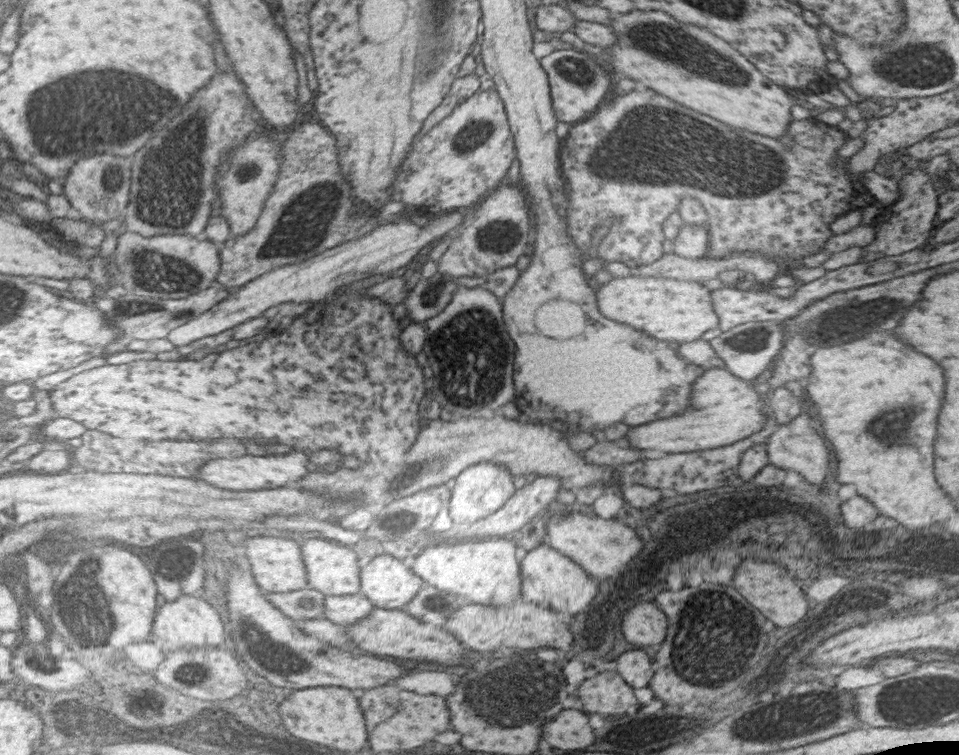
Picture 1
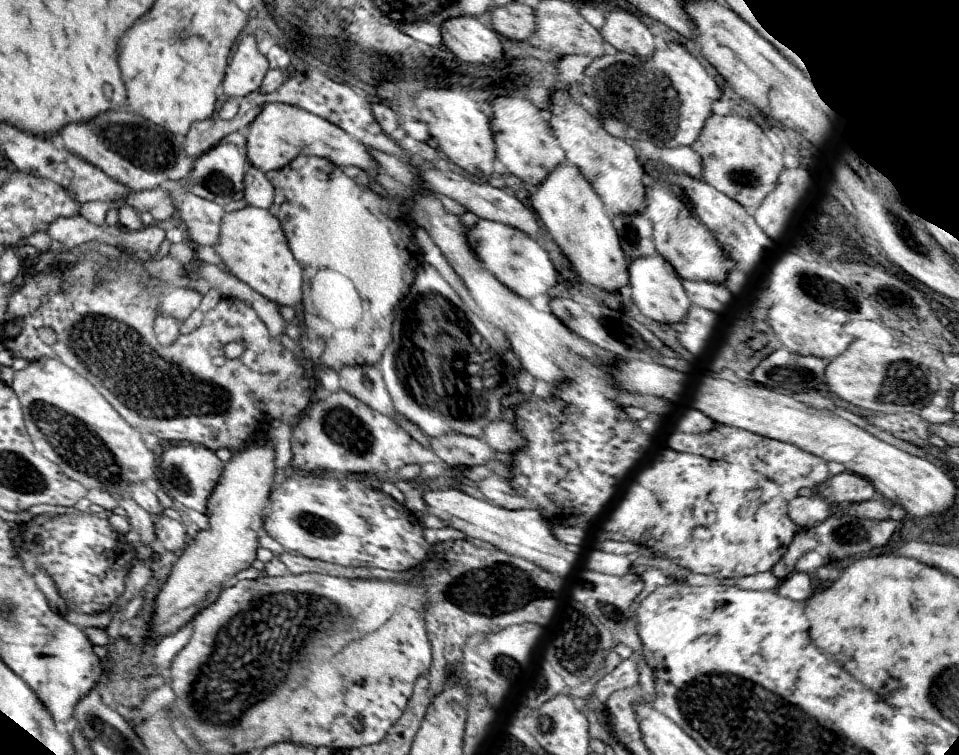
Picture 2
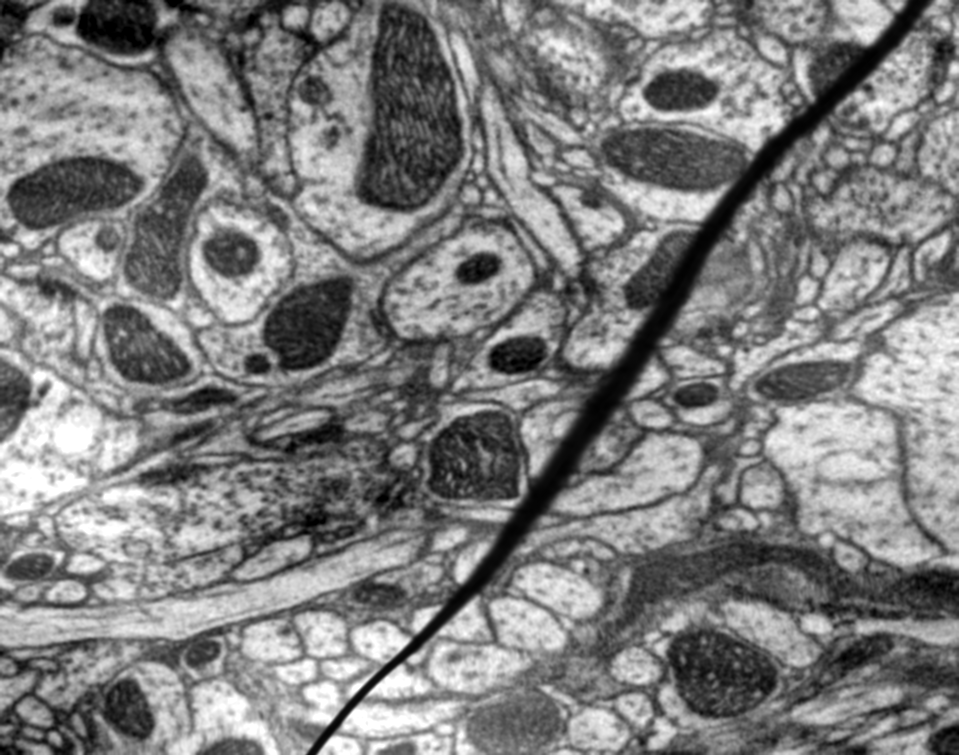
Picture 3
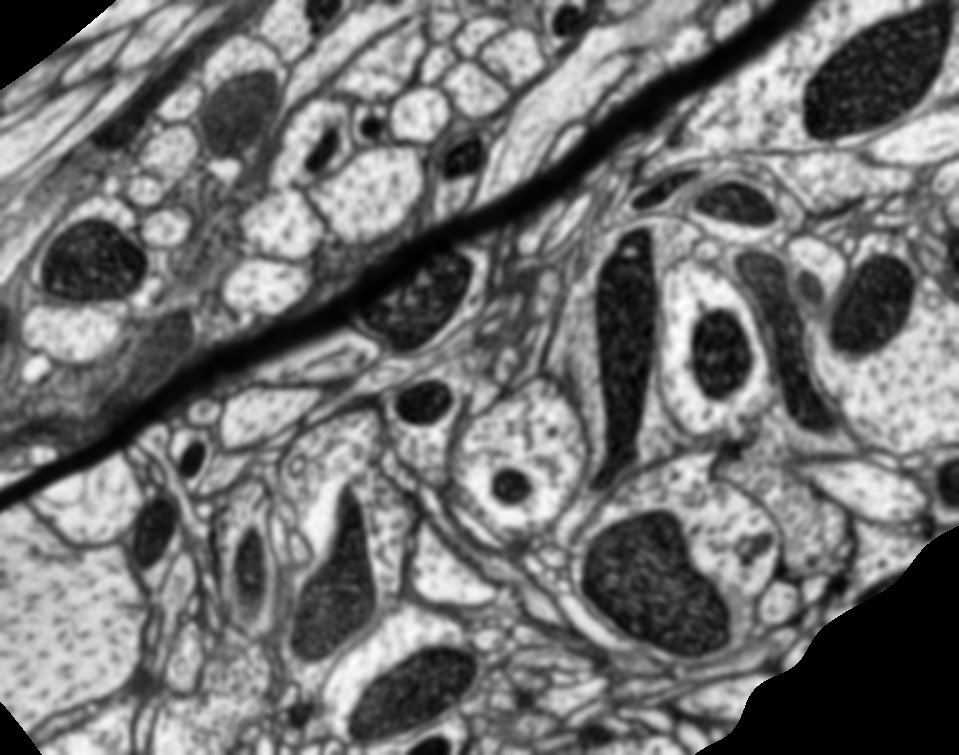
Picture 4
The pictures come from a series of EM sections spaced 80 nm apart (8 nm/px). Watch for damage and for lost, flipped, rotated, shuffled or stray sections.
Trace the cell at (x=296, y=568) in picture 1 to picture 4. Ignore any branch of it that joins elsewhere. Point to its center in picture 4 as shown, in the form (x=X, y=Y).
(x=518, y=55)

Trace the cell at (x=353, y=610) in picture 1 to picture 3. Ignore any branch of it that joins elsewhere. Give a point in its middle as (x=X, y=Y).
(x=339, y=670)

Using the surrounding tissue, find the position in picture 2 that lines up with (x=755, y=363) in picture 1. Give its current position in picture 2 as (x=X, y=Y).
(x=221, y=154)

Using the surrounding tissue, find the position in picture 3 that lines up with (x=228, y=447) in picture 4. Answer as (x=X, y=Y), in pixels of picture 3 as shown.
(x=651, y=372)

